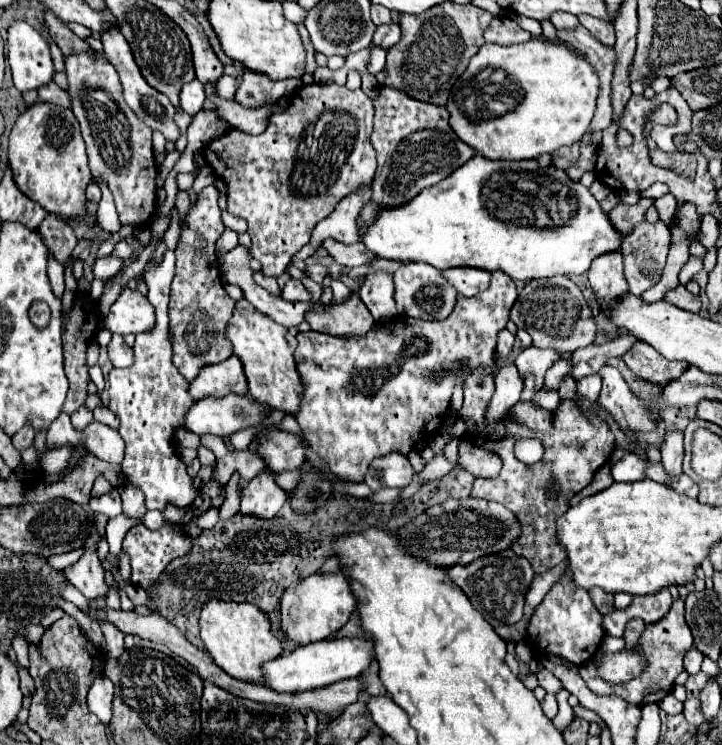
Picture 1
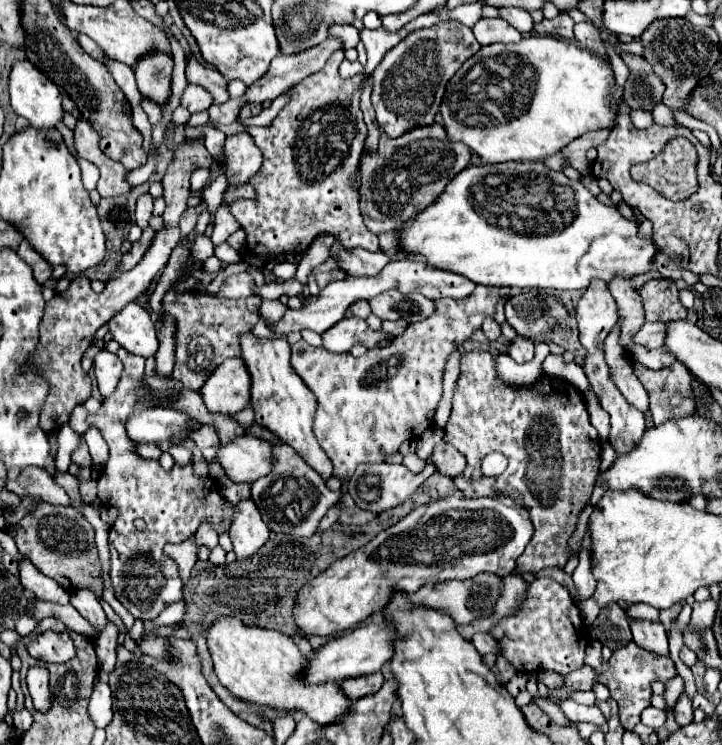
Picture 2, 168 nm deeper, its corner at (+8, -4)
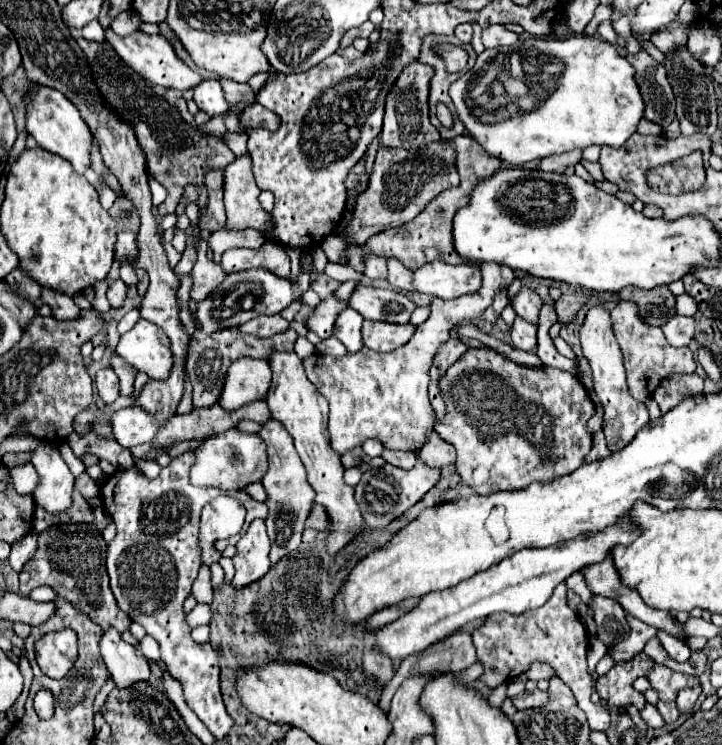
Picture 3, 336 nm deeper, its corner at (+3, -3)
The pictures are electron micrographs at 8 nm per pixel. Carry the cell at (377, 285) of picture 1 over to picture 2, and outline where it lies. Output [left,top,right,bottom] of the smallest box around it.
[346,301,370,319]

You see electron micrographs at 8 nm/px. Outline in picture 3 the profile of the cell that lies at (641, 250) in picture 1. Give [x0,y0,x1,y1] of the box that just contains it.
[611,302,695,402]

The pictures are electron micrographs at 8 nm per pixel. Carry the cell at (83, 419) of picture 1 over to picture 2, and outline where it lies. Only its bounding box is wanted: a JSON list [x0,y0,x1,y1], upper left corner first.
[56,425,80,473]

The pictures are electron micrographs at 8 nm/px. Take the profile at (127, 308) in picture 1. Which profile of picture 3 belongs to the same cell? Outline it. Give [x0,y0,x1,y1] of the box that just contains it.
[115,318,173,380]

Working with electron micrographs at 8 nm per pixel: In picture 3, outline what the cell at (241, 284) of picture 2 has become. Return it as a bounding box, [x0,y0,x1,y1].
[191,246,227,302]

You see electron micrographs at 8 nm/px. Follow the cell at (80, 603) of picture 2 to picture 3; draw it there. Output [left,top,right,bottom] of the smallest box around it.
[99,630,151,686]

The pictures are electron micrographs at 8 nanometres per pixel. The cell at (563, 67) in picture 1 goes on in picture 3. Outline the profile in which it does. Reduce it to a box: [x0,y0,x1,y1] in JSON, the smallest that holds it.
[449,36,643,166]

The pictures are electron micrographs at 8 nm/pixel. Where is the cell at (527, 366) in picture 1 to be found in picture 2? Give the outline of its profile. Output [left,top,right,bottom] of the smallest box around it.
[508,335,534,363]

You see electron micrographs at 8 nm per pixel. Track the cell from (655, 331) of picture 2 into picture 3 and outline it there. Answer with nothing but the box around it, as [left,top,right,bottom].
[661,316,695,346]

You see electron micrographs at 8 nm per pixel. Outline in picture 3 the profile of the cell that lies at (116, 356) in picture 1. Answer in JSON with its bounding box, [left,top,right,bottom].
[95,366,119,406]

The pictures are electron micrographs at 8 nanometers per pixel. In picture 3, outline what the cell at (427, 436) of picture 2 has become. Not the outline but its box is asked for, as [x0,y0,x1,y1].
[355,460,439,528]

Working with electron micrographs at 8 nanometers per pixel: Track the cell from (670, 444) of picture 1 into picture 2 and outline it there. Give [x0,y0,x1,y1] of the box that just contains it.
[634,363,696,423]

